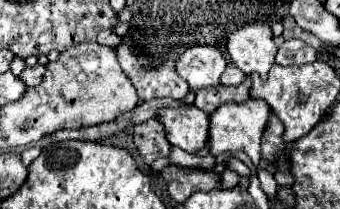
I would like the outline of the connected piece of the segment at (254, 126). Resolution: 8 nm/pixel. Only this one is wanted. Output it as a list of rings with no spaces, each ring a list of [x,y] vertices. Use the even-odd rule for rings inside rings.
[[[248,100],[248,102],[242,102],[242,104],[234,104],[234,102],[222,104],[210,116],[210,138],[208,138],[210,154],[220,156],[224,152],[242,150],[242,152],[248,154],[248,158],[254,162],[254,166],[258,166],[260,160],[262,160],[262,154],[260,154],[262,134],[268,126],[270,114],[272,114],[272,108],[264,100]]]

